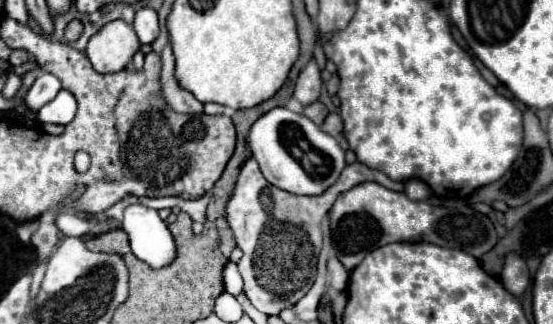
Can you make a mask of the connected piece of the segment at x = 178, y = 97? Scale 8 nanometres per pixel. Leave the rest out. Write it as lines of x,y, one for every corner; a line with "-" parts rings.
167,45
167,65
161,65
161,101
175,113
203,113
203,105
173,83
173,51

